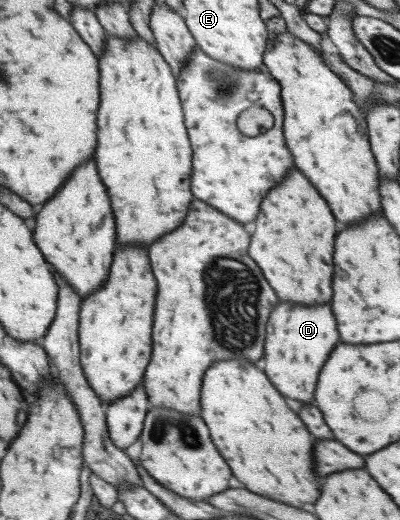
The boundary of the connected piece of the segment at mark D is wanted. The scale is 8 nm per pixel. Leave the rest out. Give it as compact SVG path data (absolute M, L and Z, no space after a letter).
M279 302L269 314L264 340L263 374L273 388L291 400L311 404L317 372L327 360L331 348L339 342L329 306L289 306L287 302Z

